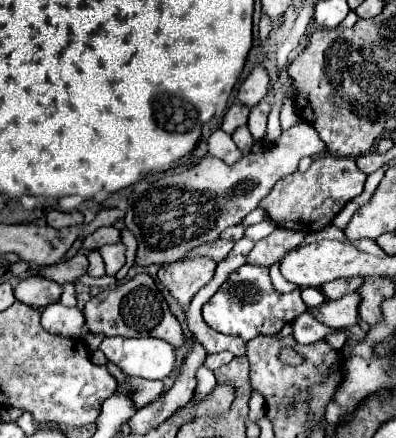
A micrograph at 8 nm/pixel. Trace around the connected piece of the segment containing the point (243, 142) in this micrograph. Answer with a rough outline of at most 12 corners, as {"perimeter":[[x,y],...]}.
{"perimeter":[[246,125],[232,133],[232,141],[242,151],[250,151],[254,139]]}

